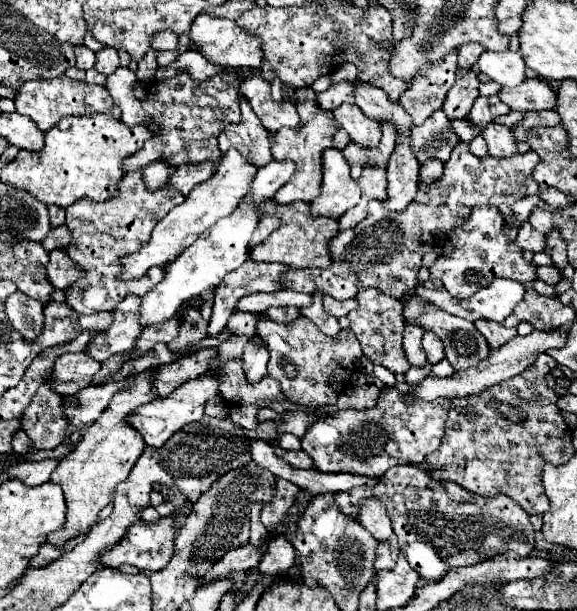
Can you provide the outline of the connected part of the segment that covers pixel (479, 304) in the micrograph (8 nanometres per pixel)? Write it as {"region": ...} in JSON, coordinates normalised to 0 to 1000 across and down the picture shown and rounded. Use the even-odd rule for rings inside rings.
{"region":[[[856,457],[853,466],[825,476],[808,493],[776,483],[773,473],[763,476],[763,473],[728,470],[728,483],[780,516],[815,522],[815,525],[846,522],[846,525],[870,529],[880,519],[880,512],[887,512],[894,496],[905,493],[908,470],[887,457]]]}

